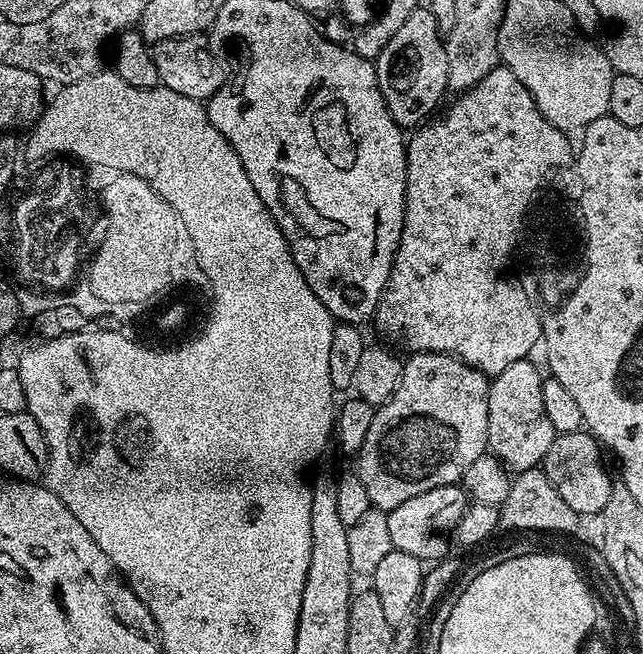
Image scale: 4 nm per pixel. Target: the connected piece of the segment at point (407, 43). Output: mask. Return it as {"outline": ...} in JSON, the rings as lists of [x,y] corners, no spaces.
{"outline":[[[421,6],[414,10],[414,14],[410,14],[410,18],[406,18],[406,22],[402,22],[398,34],[394,34],[394,38],[390,38],[390,42],[386,42],[386,46],[377,54],[374,63],[378,86],[382,90],[382,98],[390,110],[390,114],[395,118],[401,129],[415,129],[425,123],[441,107],[440,99],[443,98],[444,92],[449,91],[448,55],[444,46],[445,41],[434,22],[431,7]]]}

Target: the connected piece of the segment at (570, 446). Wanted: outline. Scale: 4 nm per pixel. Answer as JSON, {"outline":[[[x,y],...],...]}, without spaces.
{"outline":[[[581,430],[557,434],[544,456],[543,472],[550,478],[554,490],[562,494],[566,506],[570,506],[570,510],[577,512],[581,518],[599,517],[606,502],[610,502],[610,490],[614,480],[613,477],[608,477],[600,452],[602,453],[602,448],[596,437],[587,430]]]}

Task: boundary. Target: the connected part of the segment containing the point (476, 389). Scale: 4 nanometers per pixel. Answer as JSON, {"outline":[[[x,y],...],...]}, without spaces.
{"outline":[[[418,352],[407,357],[407,362],[403,365],[403,372],[400,376],[399,384],[392,398],[381,406],[377,407],[372,413],[372,421],[370,422],[370,430],[366,434],[366,442],[362,442],[358,453],[358,461],[360,460],[360,468],[358,475],[362,480],[363,486],[366,486],[366,492],[369,495],[369,502],[373,509],[380,509],[384,513],[390,513],[398,506],[402,506],[402,502],[410,502],[410,498],[418,498],[418,494],[426,494],[430,490],[434,490],[438,486],[446,486],[447,484],[455,484],[463,481],[466,470],[470,467],[474,458],[485,455],[488,447],[488,385],[489,377],[476,368],[471,368],[469,364],[464,364],[456,359],[455,356],[447,356],[444,352]]]}

